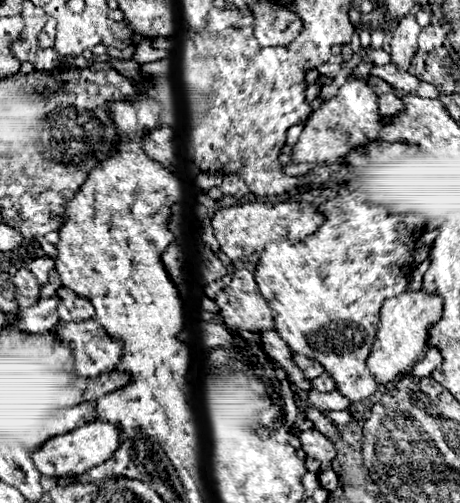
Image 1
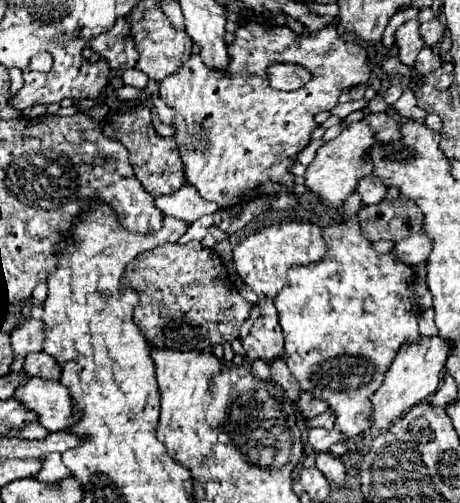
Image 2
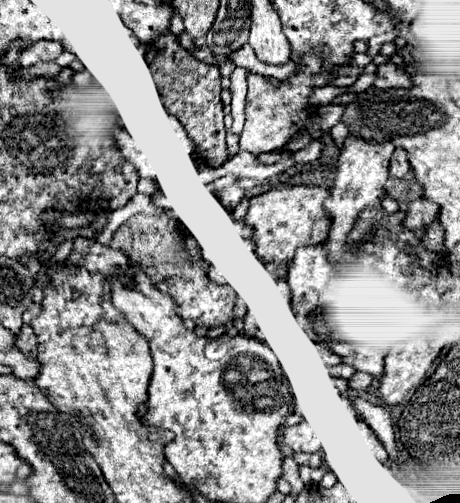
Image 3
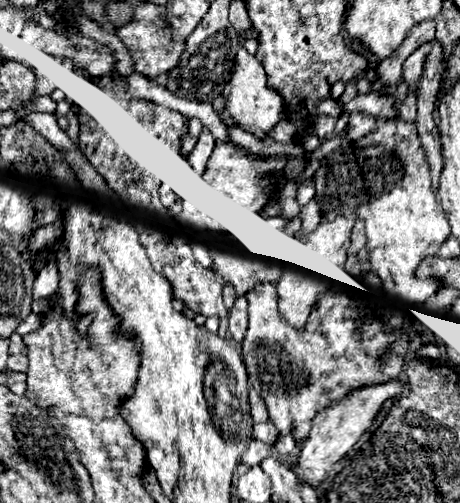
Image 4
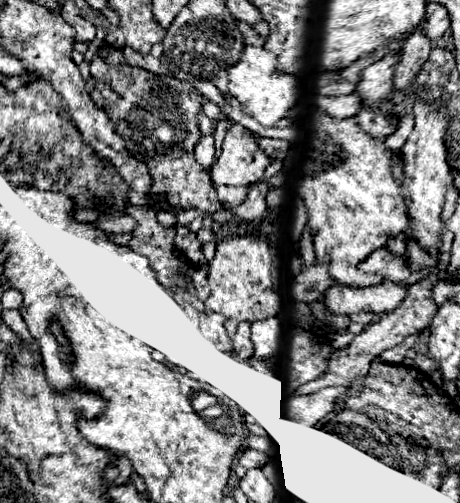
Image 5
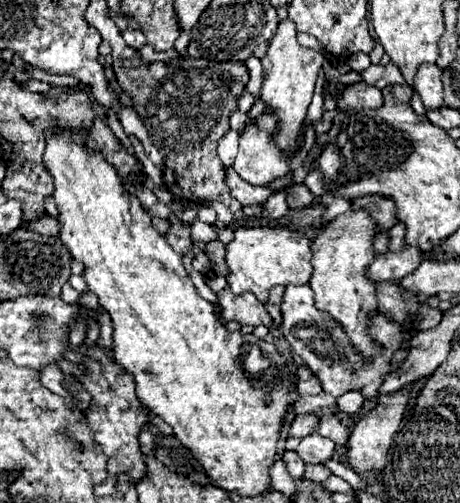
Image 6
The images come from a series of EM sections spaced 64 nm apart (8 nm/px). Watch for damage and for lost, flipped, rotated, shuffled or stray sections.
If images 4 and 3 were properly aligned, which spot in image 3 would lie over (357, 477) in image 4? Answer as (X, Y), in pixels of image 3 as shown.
(420, 412)

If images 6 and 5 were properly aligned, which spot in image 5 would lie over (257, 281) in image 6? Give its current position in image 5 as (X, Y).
(227, 308)

